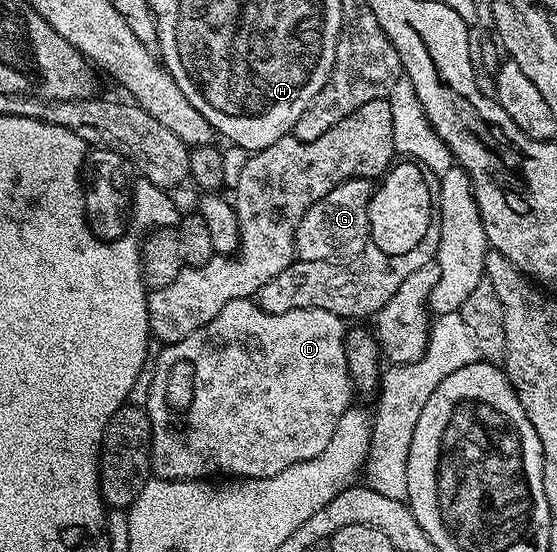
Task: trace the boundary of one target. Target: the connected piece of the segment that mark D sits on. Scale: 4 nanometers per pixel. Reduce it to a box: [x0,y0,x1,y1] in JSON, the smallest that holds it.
[145,297,355,481]

